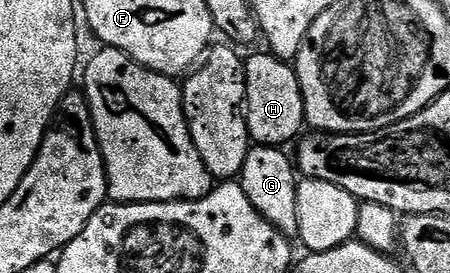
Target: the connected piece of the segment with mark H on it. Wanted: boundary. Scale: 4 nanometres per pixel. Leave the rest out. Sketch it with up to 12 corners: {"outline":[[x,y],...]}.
{"outline":[[271,52],[244,63],[248,136],[284,147],[305,128],[295,68]]}

